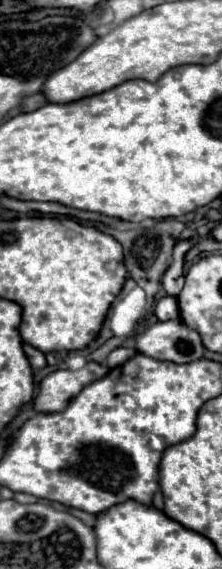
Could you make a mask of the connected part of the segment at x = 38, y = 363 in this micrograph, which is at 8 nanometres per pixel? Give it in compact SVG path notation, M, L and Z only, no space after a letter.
M24 344L24 352L26 352L26 356L28 356L28 360L34 368L44 368L46 366L46 356L38 348L34 348L30 344Z

